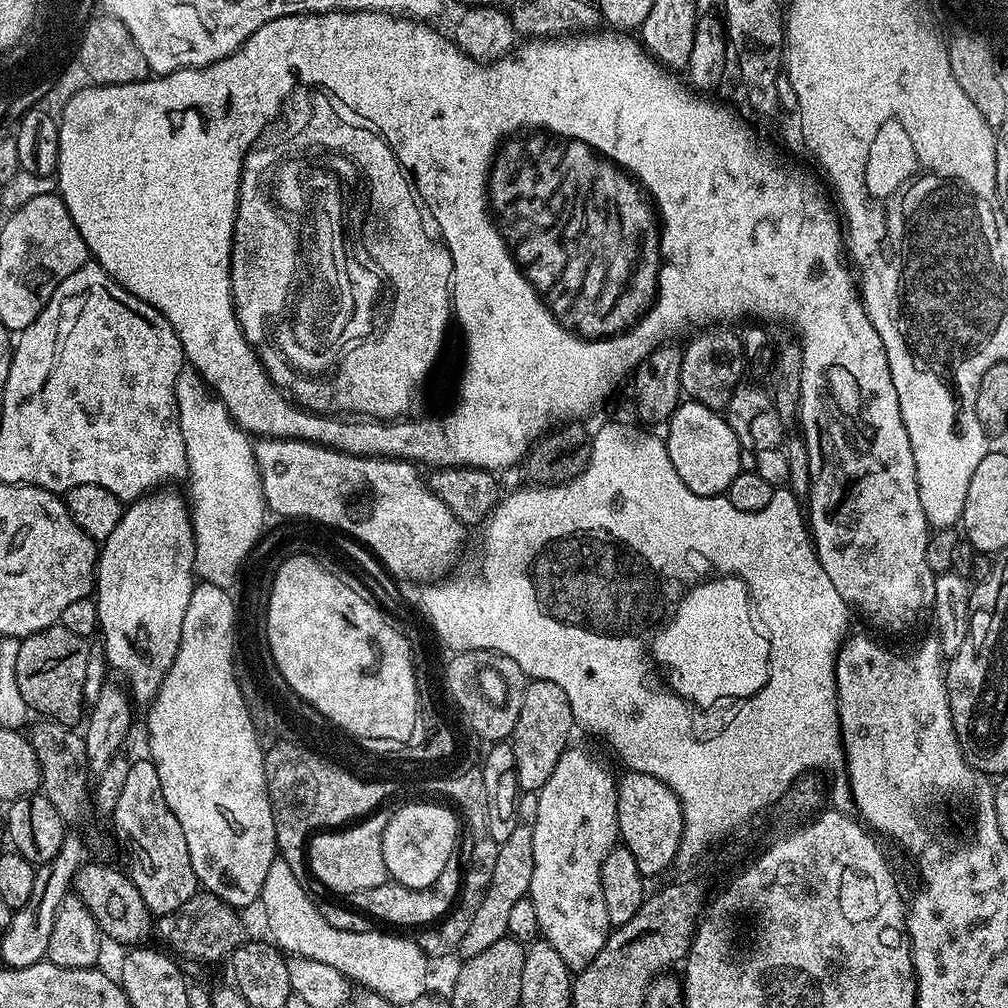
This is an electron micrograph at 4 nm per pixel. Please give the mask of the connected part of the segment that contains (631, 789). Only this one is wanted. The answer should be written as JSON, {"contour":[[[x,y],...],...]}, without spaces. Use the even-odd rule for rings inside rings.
{"contour":[[[623,773],[621,780],[615,781],[616,789],[616,830],[623,847],[634,854],[641,876],[651,878],[662,871],[672,858],[676,858],[683,835],[683,821],[680,819],[680,802],[665,784],[650,774]]]}

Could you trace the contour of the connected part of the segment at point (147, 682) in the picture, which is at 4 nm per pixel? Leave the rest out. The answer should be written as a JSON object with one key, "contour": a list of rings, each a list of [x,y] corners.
{"contour":[[[158,490],[149,491],[140,497],[139,500],[131,501],[125,507],[122,518],[118,522],[118,526],[114,526],[114,530],[102,541],[102,547],[98,552],[96,561],[96,583],[94,585],[94,599],[96,602],[96,610],[101,620],[100,632],[106,638],[103,639],[104,652],[108,655],[109,663],[122,666],[131,682],[131,693],[137,701],[150,702],[156,697],[156,691],[162,686],[162,682],[166,678],[166,674],[170,670],[170,666],[174,662],[177,654],[177,648],[180,645],[182,636],[182,618],[186,618],[186,606],[190,606],[190,594],[195,590],[198,577],[196,575],[196,567],[194,566],[194,550],[196,549],[196,535],[192,529],[192,514],[189,505],[176,492],[156,492]]]}

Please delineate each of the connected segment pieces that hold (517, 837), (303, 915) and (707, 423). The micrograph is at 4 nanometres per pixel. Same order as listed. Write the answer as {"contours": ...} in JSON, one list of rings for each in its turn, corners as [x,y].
{"contours":[[[[524,792],[518,800],[518,816],[523,822],[517,823],[514,834],[502,842],[498,850],[498,859],[494,861],[494,874],[490,878],[490,886],[486,890],[486,898],[476,907],[474,922],[470,930],[462,938],[458,945],[461,957],[467,958],[474,954],[482,954],[494,946],[503,936],[508,935],[508,923],[510,922],[510,910],[520,900],[528,896],[530,878],[534,874],[534,838],[532,837],[532,825],[538,814],[538,795],[535,792]]],[[[279,858],[270,862],[270,870],[266,870],[266,882],[262,882],[258,904],[259,907],[264,907],[268,928],[272,931],[271,939],[285,953],[334,966],[351,981],[358,980],[363,989],[377,992],[397,1006],[410,1006],[414,998],[422,998],[429,991],[430,961],[417,946],[415,939],[407,940],[404,937],[407,935],[404,934],[391,936],[388,933],[391,931],[388,930],[373,930],[368,933],[339,932],[326,922],[321,905],[316,905],[308,897],[304,887],[305,881],[293,875],[288,863]]],[[[685,399],[674,410],[666,425],[666,443],[670,462],[678,470],[678,478],[699,496],[719,496],[727,493],[730,482],[741,472],[739,452],[741,450],[734,430],[721,413],[710,410],[697,400]]]]}

